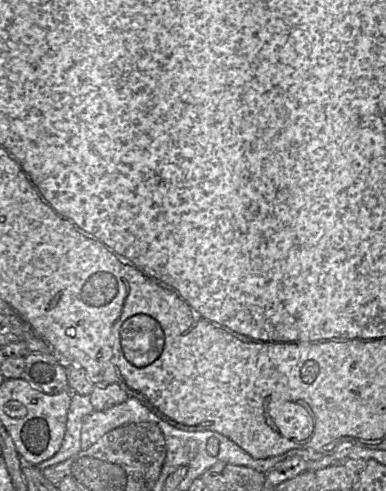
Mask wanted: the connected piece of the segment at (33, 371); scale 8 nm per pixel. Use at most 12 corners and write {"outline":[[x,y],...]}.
{"outline":[[29,353],[21,378],[51,395],[69,389],[69,363]]}

